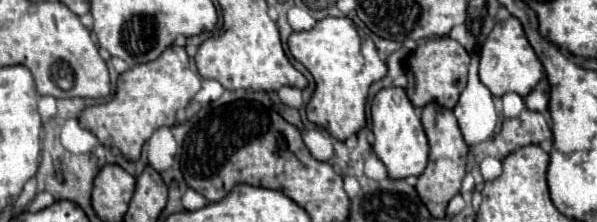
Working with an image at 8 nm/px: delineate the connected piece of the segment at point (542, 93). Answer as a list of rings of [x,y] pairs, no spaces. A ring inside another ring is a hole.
[[[542,78],[542,80],[534,86],[534,90],[532,90],[528,96],[524,96],[526,108],[532,108],[532,110],[536,110],[536,112],[546,112],[546,110],[548,110],[548,92],[550,92],[548,80]]]

